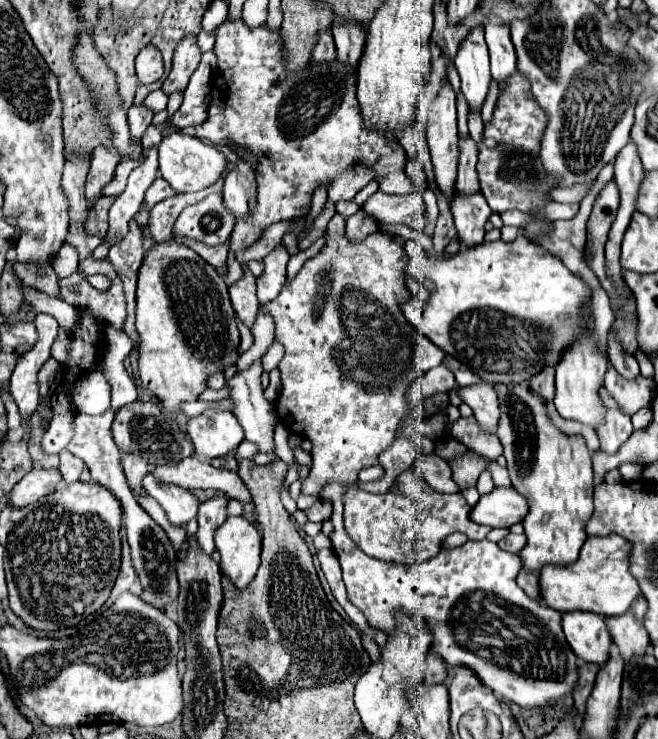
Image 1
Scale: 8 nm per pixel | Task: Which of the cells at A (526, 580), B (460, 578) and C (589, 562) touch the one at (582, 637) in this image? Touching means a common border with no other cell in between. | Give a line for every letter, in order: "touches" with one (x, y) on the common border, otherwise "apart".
A: apart
B: touches (565, 638)
C: touches (584, 611)

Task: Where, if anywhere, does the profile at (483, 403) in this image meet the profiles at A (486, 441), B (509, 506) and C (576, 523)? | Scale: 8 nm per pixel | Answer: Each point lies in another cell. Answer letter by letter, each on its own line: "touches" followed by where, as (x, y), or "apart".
A: touches (481, 425)
B: apart
C: touches (499, 409)

